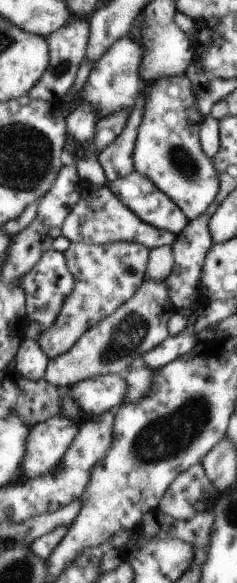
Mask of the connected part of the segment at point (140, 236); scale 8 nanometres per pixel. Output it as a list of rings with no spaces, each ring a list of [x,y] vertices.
[[[108,182],[89,190],[85,188],[81,190],[81,199],[77,202],[76,209],[71,210],[64,220],[61,230],[63,236],[72,242],[88,243],[88,245],[136,242],[151,250],[158,247],[170,247],[176,241],[175,234],[144,223],[143,219],[116,197]]]

